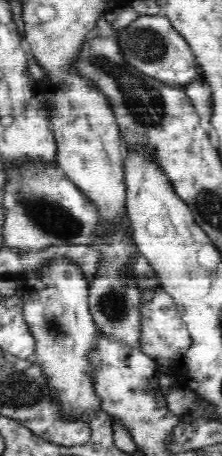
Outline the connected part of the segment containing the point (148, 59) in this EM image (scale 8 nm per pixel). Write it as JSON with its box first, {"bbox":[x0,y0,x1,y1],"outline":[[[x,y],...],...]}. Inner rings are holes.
{"bbox":[121,16,200,86],"outline":[[[138,16],[125,32],[121,32],[121,46],[125,59],[149,78],[163,80],[167,84],[185,86],[200,78],[200,69],[189,41],[177,32],[164,16]]]}

